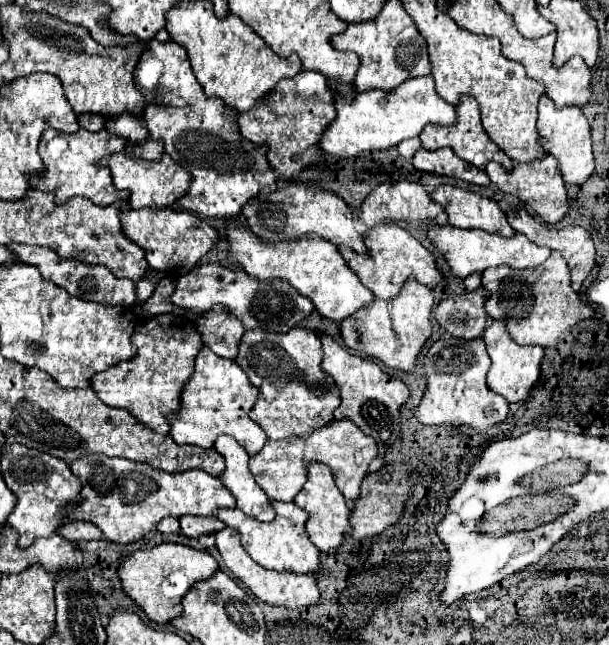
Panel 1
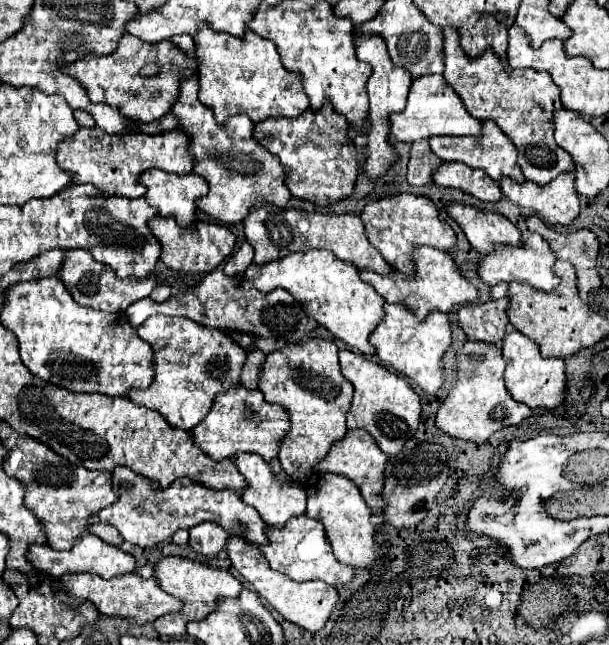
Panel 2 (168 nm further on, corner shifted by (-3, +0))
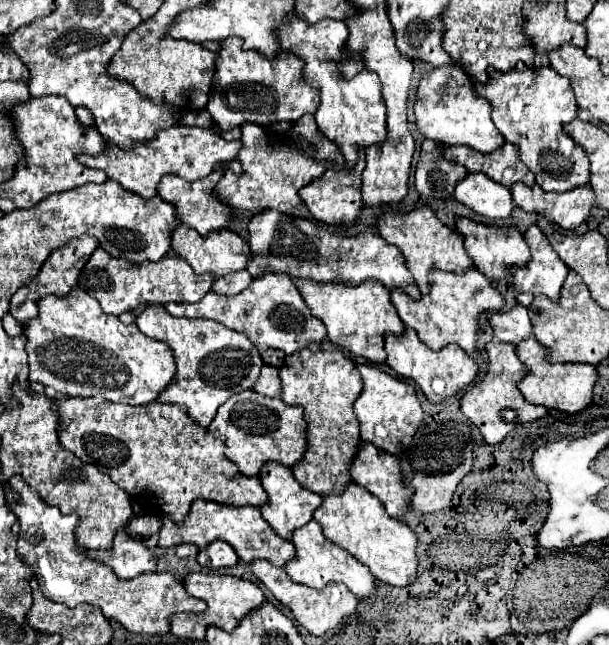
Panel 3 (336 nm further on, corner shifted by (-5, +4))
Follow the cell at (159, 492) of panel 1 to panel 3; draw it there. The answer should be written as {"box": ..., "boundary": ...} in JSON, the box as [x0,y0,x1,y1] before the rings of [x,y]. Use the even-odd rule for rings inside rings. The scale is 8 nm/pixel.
{"box":[158,499,296,567],"boundary":[[[198,499],[198,501],[194,501],[194,505],[182,525],[174,525],[162,511],[158,511],[158,515],[164,521],[164,525],[160,529],[158,545],[164,549],[176,547],[180,543],[192,543],[202,549],[202,547],[210,545],[212,541],[220,539],[220,541],[226,541],[228,545],[232,545],[236,549],[238,557],[246,565],[250,565],[256,559],[268,559],[276,567],[286,567],[296,557],[294,543],[276,535],[274,529],[268,525],[268,521],[262,517],[260,509],[254,509],[254,507],[228,507],[228,505],[218,505],[214,501]]]}

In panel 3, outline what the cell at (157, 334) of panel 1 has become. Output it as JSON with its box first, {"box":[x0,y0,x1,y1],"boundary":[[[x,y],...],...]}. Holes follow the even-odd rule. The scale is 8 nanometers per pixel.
{"box":[136,305,262,427],"boundary":[[[148,305],[136,319],[138,329],[154,339],[166,341],[176,359],[176,377],[162,391],[158,401],[162,403],[178,403],[184,405],[190,417],[208,427],[214,419],[214,413],[222,403],[226,403],[232,395],[252,389],[258,381],[262,357],[260,351],[250,343],[244,333],[236,333],[226,325],[210,319],[178,319],[172,317],[160,305]]]}

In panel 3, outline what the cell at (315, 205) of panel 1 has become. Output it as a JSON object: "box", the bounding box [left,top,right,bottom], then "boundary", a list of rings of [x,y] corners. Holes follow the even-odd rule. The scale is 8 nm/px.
{"box":[248,211,420,299],"boundary":[[[264,211],[260,215],[254,215],[250,219],[248,231],[250,249],[254,253],[254,259],[250,259],[248,265],[248,273],[252,277],[258,277],[260,273],[284,273],[292,279],[344,285],[360,285],[368,279],[374,279],[388,289],[402,289],[412,299],[420,299],[418,285],[406,269],[402,253],[370,231],[356,237],[334,235],[314,221],[288,217],[278,211]]]}

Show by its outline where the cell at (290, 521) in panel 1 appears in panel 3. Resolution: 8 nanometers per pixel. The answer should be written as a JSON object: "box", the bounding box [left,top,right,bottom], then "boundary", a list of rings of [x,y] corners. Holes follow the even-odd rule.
{"box":[286,521,378,599],"boundary":[[[310,521],[304,527],[296,529],[292,533],[292,543],[296,545],[296,559],[292,561],[292,565],[286,565],[286,573],[296,583],[308,585],[312,589],[324,589],[328,583],[344,583],[358,599],[372,599],[378,595],[376,579],[370,573],[370,569],[364,563],[360,563],[356,557],[352,557],[346,549],[326,539],[316,521]]]}

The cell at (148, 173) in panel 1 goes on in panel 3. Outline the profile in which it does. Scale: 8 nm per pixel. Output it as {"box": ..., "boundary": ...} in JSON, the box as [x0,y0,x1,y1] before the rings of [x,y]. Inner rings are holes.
{"box":[158,171,234,235],"boundary":[[[216,171],[214,175],[210,177],[204,177],[202,181],[194,181],[194,183],[188,183],[188,181],[182,181],[180,177],[162,177],[160,185],[158,185],[158,195],[172,203],[178,211],[178,217],[184,225],[196,229],[200,235],[208,235],[212,231],[220,231],[220,229],[228,229],[232,217],[234,217],[234,211],[230,209],[230,205],[224,205],[216,195],[214,195],[214,187],[216,183],[220,181],[222,177],[222,171]]]}

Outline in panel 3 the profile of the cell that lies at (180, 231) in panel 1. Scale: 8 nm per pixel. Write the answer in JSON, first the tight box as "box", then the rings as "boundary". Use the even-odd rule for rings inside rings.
{"box":[172,225,252,279],"boundary":[[[178,225],[172,233],[172,249],[190,263],[190,267],[194,267],[196,273],[212,273],[214,279],[218,277],[224,277],[232,271],[240,271],[240,269],[246,269],[248,265],[248,259],[252,257],[252,251],[250,251],[250,245],[240,237],[236,235],[234,231],[230,229],[222,229],[222,231],[212,231],[210,235],[202,237],[198,235],[194,229],[188,229],[186,225]]]}

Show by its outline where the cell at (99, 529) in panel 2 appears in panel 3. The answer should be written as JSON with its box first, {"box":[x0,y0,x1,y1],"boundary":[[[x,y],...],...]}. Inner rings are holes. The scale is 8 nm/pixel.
{"box":[126,515,162,537],"boundary":[[[142,515],[142,517],[134,517],[134,521],[130,521],[130,525],[126,527],[126,531],[130,535],[146,535],[152,537],[154,533],[158,533],[162,527],[162,519],[156,515]]]}

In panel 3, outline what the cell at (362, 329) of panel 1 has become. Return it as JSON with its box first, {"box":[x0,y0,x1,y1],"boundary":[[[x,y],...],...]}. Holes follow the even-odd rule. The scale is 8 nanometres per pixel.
{"box":[386,327,478,403],"boundary":[[[406,327],[406,333],[402,333],[400,337],[394,337],[392,333],[386,335],[386,353],[388,353],[386,363],[400,377],[414,381],[422,389],[426,399],[432,403],[440,403],[440,401],[456,395],[458,391],[466,389],[478,375],[478,365],[470,357],[466,357],[466,353],[458,351],[456,345],[448,345],[446,349],[440,349],[440,351],[426,349],[418,341],[418,335],[414,333],[414,329],[410,329],[410,327]]]}

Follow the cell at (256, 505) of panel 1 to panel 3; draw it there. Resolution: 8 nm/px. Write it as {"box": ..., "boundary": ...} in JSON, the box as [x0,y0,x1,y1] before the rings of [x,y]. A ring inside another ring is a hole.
{"box":[260,465,322,539],"boundary":[[[266,465],[266,469],[262,469],[260,473],[260,481],[262,481],[262,487],[266,489],[266,493],[270,495],[270,503],[264,505],[260,511],[262,511],[262,517],[266,517],[266,521],[272,525],[272,529],[284,537],[284,539],[290,539],[290,535],[306,525],[310,519],[312,519],[312,513],[318,509],[318,505],[322,503],[322,497],[308,491],[306,487],[302,487],[290,469],[286,469],[284,465]]]}

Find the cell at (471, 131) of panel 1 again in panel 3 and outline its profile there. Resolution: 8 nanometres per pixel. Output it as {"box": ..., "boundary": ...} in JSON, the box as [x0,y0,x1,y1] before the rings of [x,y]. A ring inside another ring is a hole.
{"box":[444,143,534,187],"boundary":[[[512,143],[502,145],[502,149],[496,149],[486,157],[482,153],[474,153],[470,147],[448,147],[444,157],[446,161],[464,165],[468,173],[484,173],[506,187],[512,187],[514,183],[524,183],[528,187],[534,185],[534,175],[520,161],[518,147]]]}

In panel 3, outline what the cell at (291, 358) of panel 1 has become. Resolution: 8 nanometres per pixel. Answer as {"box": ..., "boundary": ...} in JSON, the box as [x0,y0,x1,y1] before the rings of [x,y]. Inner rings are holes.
{"box":[280,349,362,495],"boundary":[[[304,349],[294,357],[286,357],[284,365],[280,367],[280,379],[282,401],[304,407],[304,417],[308,421],[306,457],[294,465],[294,477],[306,489],[318,495],[344,493],[346,485],[352,481],[350,467],[362,441],[354,413],[354,401],[362,393],[362,377],[356,369],[356,363],[342,351]]]}

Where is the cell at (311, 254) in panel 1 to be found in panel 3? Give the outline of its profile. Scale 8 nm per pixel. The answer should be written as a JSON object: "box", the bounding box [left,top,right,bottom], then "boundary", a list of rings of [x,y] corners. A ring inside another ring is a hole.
{"box":[298,281,404,365],"boundary":[[[298,281],[298,291],[308,303],[314,317],[324,321],[328,329],[328,339],[342,351],[354,353],[374,365],[386,363],[384,333],[404,333],[404,323],[400,321],[396,307],[390,301],[390,291],[382,289],[376,281],[366,281],[366,285],[314,285],[314,281]]]}

